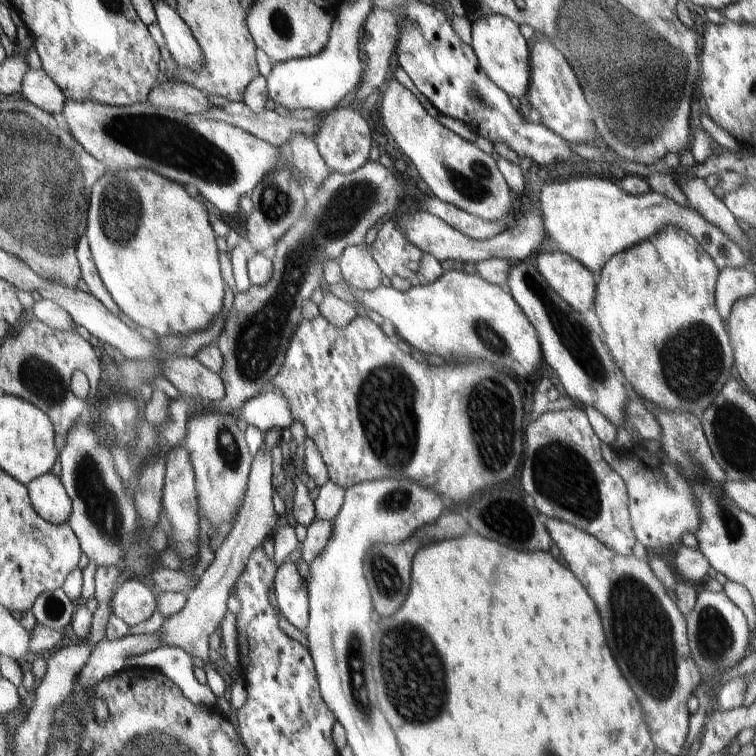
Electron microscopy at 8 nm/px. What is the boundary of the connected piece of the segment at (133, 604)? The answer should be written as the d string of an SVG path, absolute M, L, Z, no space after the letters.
M134 579L123 582L111 601L112 612L130 626L148 620L156 612L156 596Z

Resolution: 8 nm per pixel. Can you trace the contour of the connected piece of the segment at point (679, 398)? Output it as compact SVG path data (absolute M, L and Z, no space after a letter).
M666 226L662 232L658 232L656 236L652 236L650 240L638 242L636 246L632 246L632 248L628 248L624 252L614 254L602 266L599 272L600 281L596 284L594 308L604 332L604 338L602 340L604 340L603 343L609 348L616 366L620 368L620 372L624 374L624 378L629 382L630 387L633 388L633 392L639 398L650 402L650 404L654 404L660 410L668 410L668 412L690 412L690 414L694 414L696 418L700 419L706 408L712 406L712 402L720 394L724 384L731 379L732 374L730 374L730 370L732 370L734 364L732 345L720 318L718 308L716 308L716 283L719 269L714 264L714 260L706 254L704 248L700 244L697 244L696 240L688 232L684 232L680 228L674 228L674 226Z

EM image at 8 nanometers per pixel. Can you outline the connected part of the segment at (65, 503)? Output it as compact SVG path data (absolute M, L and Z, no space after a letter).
M46 473L36 477L27 486L31 505L40 518L50 524L68 522L71 500L59 476Z

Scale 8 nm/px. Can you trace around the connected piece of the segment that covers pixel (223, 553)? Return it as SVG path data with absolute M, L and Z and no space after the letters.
M264 443L253 456L246 494L228 536L216 548L215 557L204 574L198 577L198 584L192 590L184 592L186 606L178 614L170 615L159 630L160 640L164 645L182 647L192 656L200 656L204 663L209 661L208 638L214 632L219 632L220 622L228 611L227 601L232 595L234 584L244 572L252 550L268 544L269 535L278 524L279 517L272 504L275 490L272 486L272 475L272 450Z

